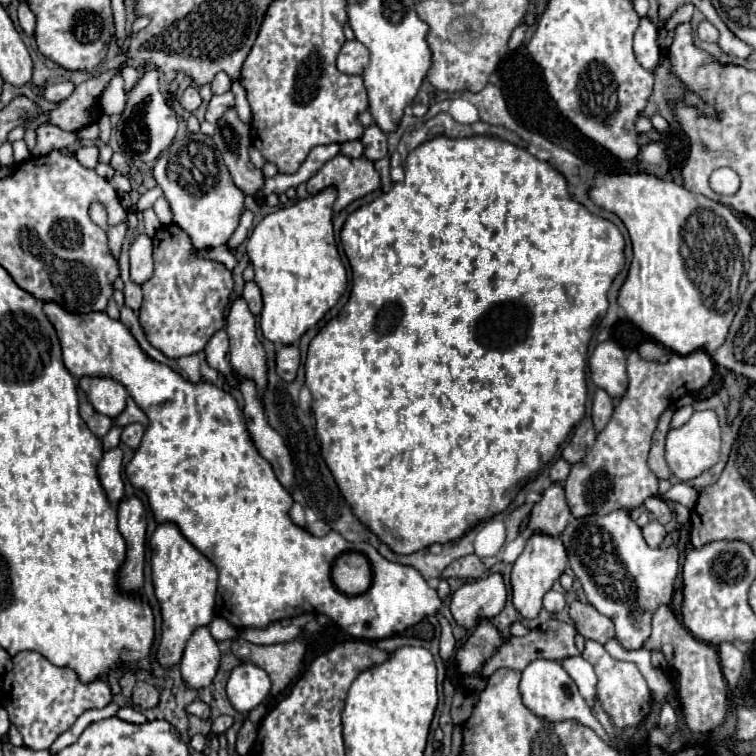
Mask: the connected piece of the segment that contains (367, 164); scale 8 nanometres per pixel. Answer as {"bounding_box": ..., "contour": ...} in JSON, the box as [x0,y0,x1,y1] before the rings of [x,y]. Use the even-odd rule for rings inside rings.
{"bounding_box":[307,155,379,213],"contour":[[[337,155],[329,159],[309,181],[307,191],[313,195],[327,185],[337,187],[337,201],[333,205],[335,213],[345,209],[351,201],[375,191],[379,187],[379,173],[373,167],[373,161],[359,157]]]}

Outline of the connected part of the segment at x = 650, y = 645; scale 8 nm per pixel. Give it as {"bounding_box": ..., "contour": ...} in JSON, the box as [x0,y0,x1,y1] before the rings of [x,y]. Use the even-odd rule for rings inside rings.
{"bounding_box":[645,605,727,733],"contour":[[[661,605],[651,619],[651,635],[645,641],[645,649],[659,649],[667,665],[677,673],[679,703],[685,723],[691,731],[709,733],[723,725],[727,717],[727,681],[721,673],[717,649],[705,641],[695,639],[675,617],[669,605]]]}

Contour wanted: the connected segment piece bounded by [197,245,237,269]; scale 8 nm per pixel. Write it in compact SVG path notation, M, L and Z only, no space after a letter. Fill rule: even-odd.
M221 245L221 247L213 247L211 251L197 251L197 255L201 257L201 259L213 259L213 261L219 261L219 263L223 263L227 269L233 269L235 267L235 255L233 255L233 251L229 251L225 245Z

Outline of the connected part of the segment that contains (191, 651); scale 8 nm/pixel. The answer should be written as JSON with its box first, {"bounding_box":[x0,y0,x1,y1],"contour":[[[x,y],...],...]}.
{"bounding_box":[179,625,219,689],"contour":[[[207,625],[193,631],[179,665],[183,681],[189,687],[201,689],[211,685],[219,667],[219,647],[217,641],[211,637]]]}

